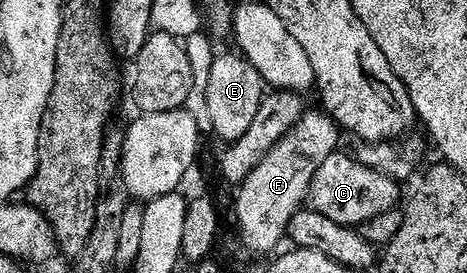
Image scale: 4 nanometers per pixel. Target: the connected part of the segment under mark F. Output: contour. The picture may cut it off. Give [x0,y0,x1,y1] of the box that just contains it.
[235,112,341,254]

